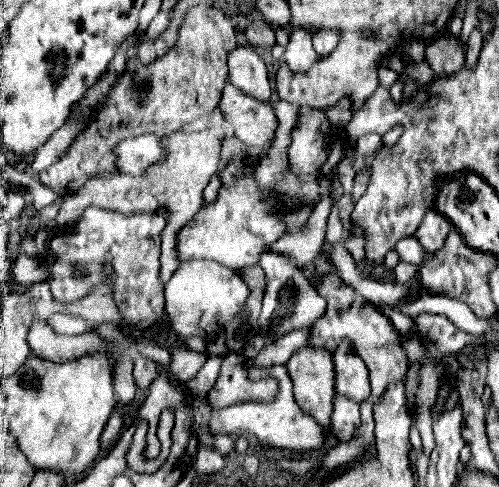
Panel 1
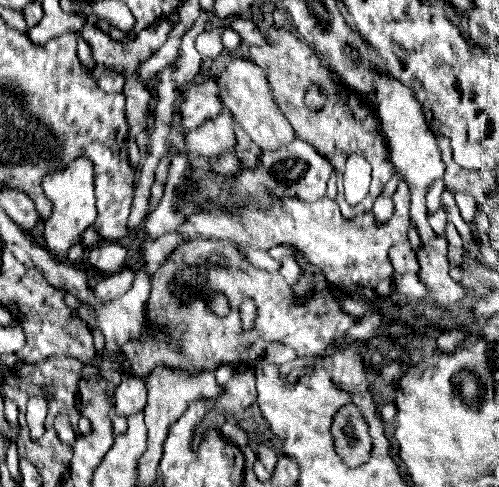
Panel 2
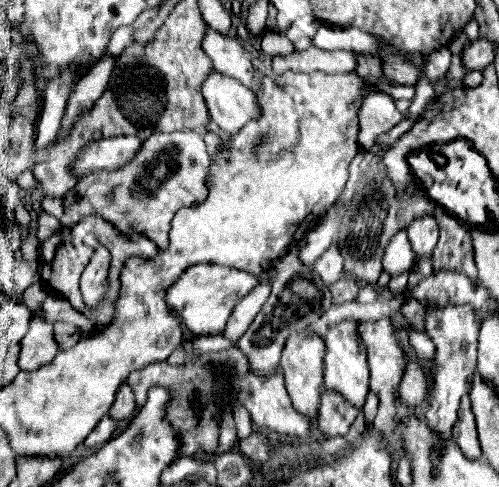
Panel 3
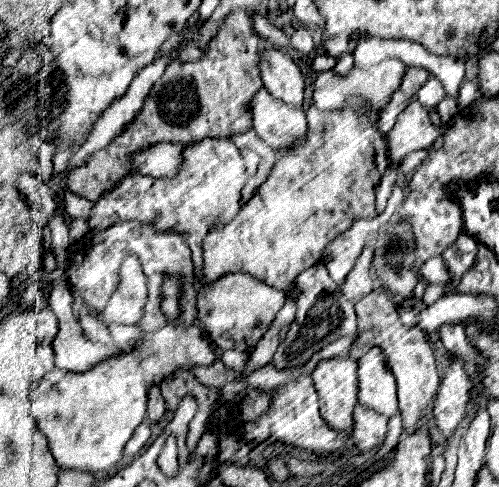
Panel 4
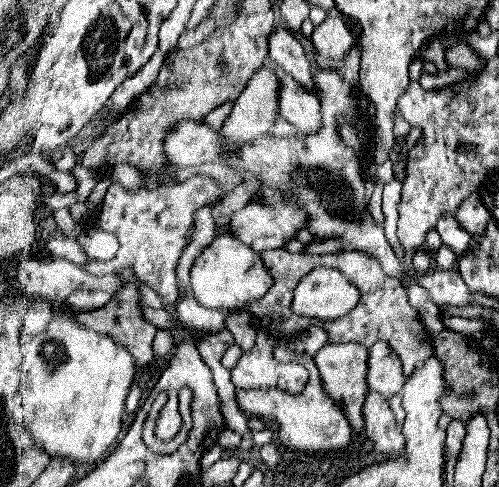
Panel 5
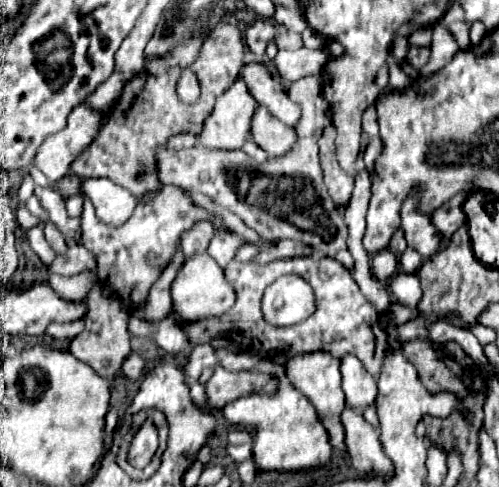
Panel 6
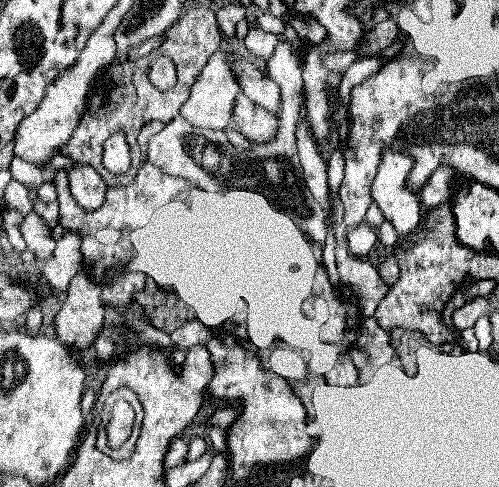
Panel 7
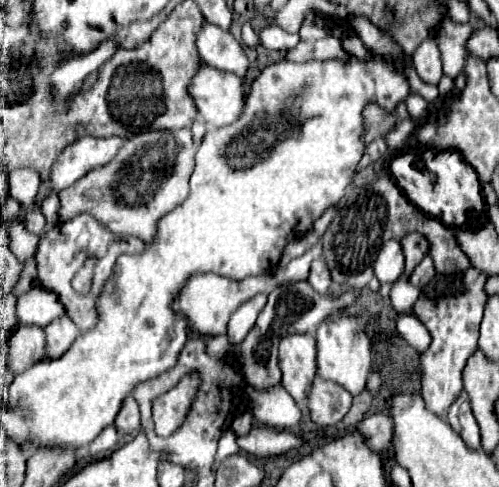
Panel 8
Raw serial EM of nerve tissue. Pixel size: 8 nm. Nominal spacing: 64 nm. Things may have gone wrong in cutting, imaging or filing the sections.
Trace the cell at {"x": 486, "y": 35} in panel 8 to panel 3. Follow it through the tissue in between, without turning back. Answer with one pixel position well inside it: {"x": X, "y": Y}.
{"x": 479, "y": 54}

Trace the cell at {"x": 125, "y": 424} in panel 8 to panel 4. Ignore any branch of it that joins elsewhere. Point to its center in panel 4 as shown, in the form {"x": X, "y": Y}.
{"x": 157, "y": 402}

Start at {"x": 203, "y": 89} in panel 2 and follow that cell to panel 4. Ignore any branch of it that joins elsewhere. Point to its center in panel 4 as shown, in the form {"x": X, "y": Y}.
{"x": 282, "y": 77}

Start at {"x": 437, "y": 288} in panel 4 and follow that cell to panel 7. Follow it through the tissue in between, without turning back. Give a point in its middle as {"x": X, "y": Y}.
{"x": 389, "y": 236}

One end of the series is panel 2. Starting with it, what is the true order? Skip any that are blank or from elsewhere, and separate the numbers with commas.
2, 7, 6, 5, 1, 4, 3, 8

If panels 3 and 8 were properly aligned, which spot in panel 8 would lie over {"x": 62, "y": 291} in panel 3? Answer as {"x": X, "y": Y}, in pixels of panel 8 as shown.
{"x": 54, "y": 289}

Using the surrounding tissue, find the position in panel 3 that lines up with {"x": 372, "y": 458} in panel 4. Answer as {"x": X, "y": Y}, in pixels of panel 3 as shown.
{"x": 345, "y": 453}

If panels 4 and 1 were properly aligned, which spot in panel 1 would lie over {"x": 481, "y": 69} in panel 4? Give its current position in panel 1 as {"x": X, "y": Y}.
{"x": 440, "y": 50}

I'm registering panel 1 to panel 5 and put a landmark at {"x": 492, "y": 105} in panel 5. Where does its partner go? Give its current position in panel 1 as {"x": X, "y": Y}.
{"x": 464, "y": 105}

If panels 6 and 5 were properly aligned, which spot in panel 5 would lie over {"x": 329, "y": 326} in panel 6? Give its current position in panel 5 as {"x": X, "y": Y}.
{"x": 364, "y": 319}

